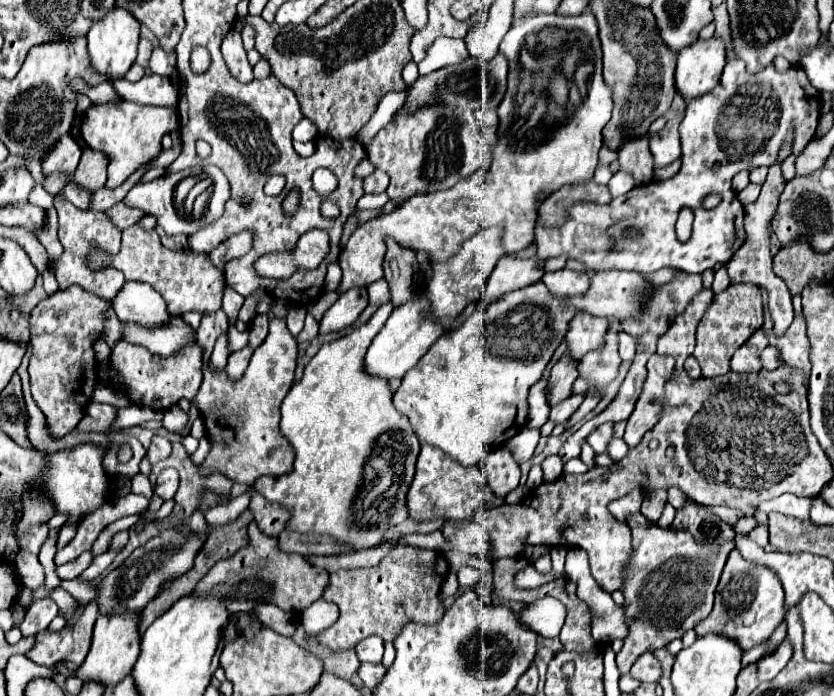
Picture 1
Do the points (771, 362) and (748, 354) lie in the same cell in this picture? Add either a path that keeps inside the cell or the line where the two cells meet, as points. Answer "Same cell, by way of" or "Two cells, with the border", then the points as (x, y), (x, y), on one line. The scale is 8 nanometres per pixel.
Two cells, with the border (763, 368), (761, 355), (763, 354), (763, 351), (766, 349), (766, 347), (769, 345)

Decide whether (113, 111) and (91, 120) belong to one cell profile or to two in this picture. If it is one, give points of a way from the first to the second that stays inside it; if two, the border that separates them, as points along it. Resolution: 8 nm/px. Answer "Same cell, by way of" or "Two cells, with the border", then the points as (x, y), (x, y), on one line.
Same cell, by way of (101, 115)

